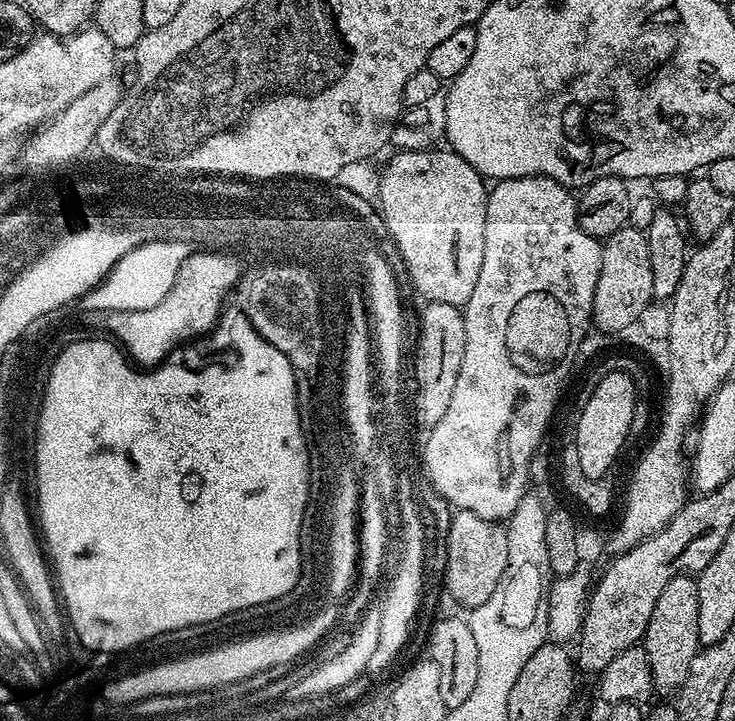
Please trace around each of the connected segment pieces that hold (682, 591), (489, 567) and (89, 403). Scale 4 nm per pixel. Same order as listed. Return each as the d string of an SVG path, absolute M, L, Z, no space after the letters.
M691 575L675 576L670 578L670 582L666 582L666 586L662 586L662 594L658 594L658 602L654 602L654 614L650 614L650 622L644 631L642 646L650 658L655 691L675 693L684 683L686 674L690 670L690 662L694 662L697 652L702 648L698 638L698 586Z
M453 511L450 542L443 545L444 584L465 610L482 606L502 578L508 561L508 530L503 523L478 518L473 512Z
M247 334L247 335L245 335L245 336L244 336L244 337L243 337L243 338L241 338L241 340L240 340L240 341L239 341L239 342L238 342L238 348L237 348L237 350L236 350L236 359L235 359L235 360L233 360L233 361L231 361L231 363L229 363L229 364L228 364L228 365L227 365L227 366L225 366L225 365L224 365L224 364L223 364L223 363L221 363L221 364L219 364L219 365L218 365L218 366L217 366L217 368L212 368L212 369L211 369L211 370L203 370L203 372L200 372L200 373L177 373L177 372L176 372L176 371L175 371L175 370L173 370L173 369L172 369L172 368L169 368L169 367L166 367L166 369L164 369L164 370L163 370L163 371L160 371L160 377L158 377L158 378L140 378L140 377L139 377L139 376L138 376L138 375L135 375L135 374L134 374L134 370L133 370L133 369L131 369L131 368L130 368L130 366L126 366L126 362L125 362L125 361L124 361L124 358L123 358L123 357L122 357L122 356L121 356L121 355L119 355L119 354L114 354L114 353L113 353L113 352L112 352L112 345L111 345L111 346L110 346L110 347L108 347L108 348L78 348L78 350L76 350L76 354L68 354L68 356L64 356L64 358L66 358L66 360L62 360L62 362L60 362L60 364L58 364L58 365L56 365L56 368L55 368L55 371L54 371L54 373L51 373L51 374L50 374L50 387L48 387L48 404L44 404L44 412L43 412L43 414L42 414L42 418L41 418L41 419L40 419L40 504L41 504L41 505L42 505L42 526L43 526L43 527L44 527L44 529L45 529L45 530L46 530L46 531L48 531L48 540L49 540L49 541L50 541L50 546L49 546L49 547L48 547L48 549L47 549L47 550L46 550L46 552L48 552L48 553L50 553L50 554L55 554L55 556L56 556L56 563L55 563L55 564L54 564L54 566L56 566L56 567L57 567L57 574L58 574L58 578L59 578L59 579L60 579L60 580L64 580L64 594L63 594L63 597L65 597L65 598L66 598L66 602L67 602L67 604L68 604L68 608L72 608L72 621L74 621L74 626L75 626L75 628L80 628L80 636L84 636L84 640L88 640L88 644L96 644L96 648L120 648L120 644L132 644L132 640L140 640L140 636L142 636L142 637L143 637L143 636L152 636L152 632L160 632L160 628L176 628L176 624L188 624L188 620L208 620L208 616L220 616L220 612L229 612L229 610L231 610L231 608L240 608L240 604L256 604L256 600L268 600L268 596L280 596L280 592L284 592L284 588L288 588L288 584L292 584L292 580L296 580L296 568L297 568L297 567L298 567L298 565L299 565L299 564L300 564L300 535L301 535L301 534L302 534L302 526L301 526L301 524L300 524L300 508L306 508L306 505L304 505L304 464L305 464L305 463L306 463L306 462L305 462L305 460L304 460L304 448L303 448L303 445L300 445L300 444L299 444L299 431L298 431L298 429L297 429L297 427L296 427L296 420L295 420L295 418L296 418L296 415L297 415L297 412L295 412L295 408L292 408L292 387L291 387L291 375L290 375L290 374L288 374L288 373L287 373L287 365L286 365L286 364L285 364L285 363L284 363L284 362L283 362L283 361L282 361L282 360L281 360L281 359L278 359L278 358L277 358L277 355L276 355L276 354L275 354L275 353L274 353L274 352L272 352L272 348L270 348L270 347L269 347L269 346L268 346L268 344L263 344L263 343L262 343L262 342L261 342L261 340L260 340L260 339L258 339L258 338L257 338L257 337L256 337L256 336L255 336L255 335L254 335L254 334Z

